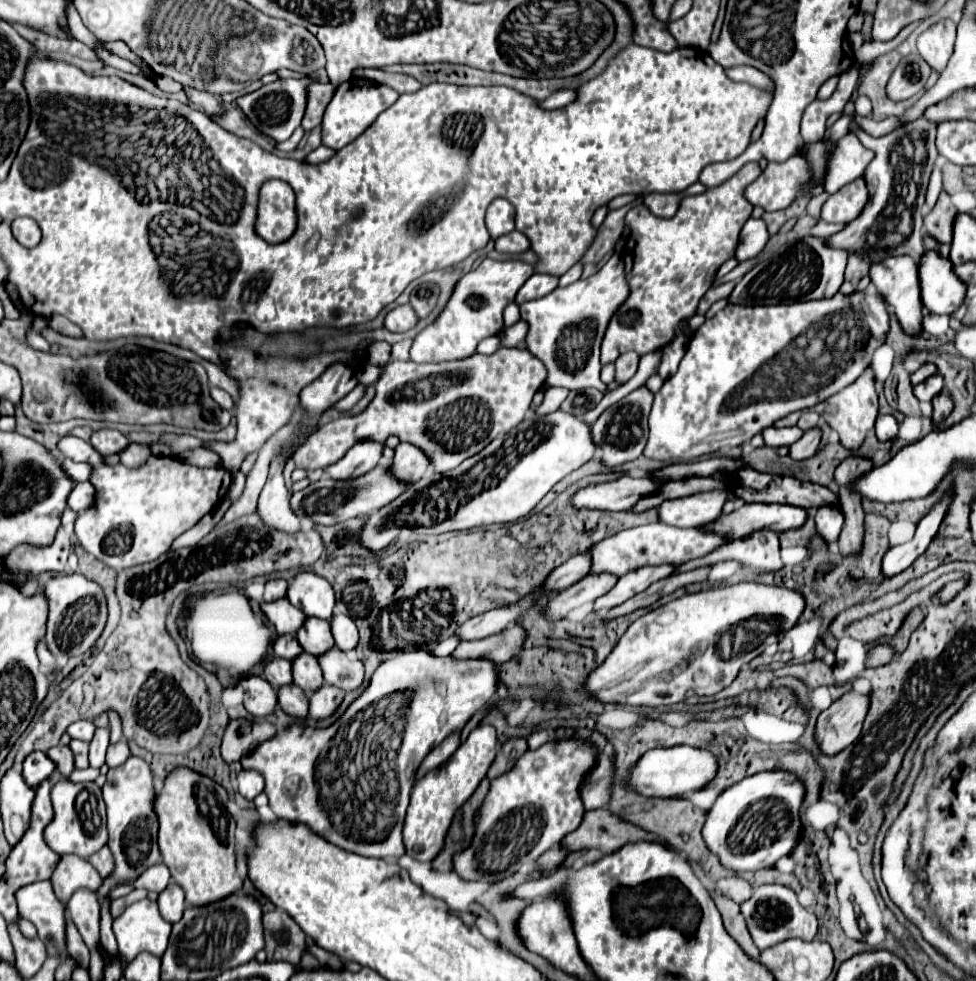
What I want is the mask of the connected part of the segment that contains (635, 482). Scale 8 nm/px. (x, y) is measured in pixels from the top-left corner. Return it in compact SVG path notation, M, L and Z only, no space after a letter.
M622 475L608 483L590 483L570 497L576 509L600 509L600 511L630 511L642 495L656 491L656 481L650 477L634 479Z

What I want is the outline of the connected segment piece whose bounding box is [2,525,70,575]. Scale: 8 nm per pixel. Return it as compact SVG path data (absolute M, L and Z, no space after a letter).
M60 525L54 541L48 547L18 545L14 551L4 555L4 567L24 575L42 575L48 571L66 573L66 559L70 553L70 535Z

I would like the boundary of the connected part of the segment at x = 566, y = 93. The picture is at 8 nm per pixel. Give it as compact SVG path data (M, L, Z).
M562 89L562 91L556 91L554 95L550 95L550 99L544 99L540 103L542 109L550 111L550 109L560 109L564 105L568 105L570 101L576 99L576 91L570 91L570 89Z

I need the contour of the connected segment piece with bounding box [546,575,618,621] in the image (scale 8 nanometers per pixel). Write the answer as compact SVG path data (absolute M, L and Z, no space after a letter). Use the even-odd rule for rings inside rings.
M588 575L586 579L580 579L576 585L564 589L558 597L550 601L546 617L550 621L558 621L566 617L572 609L594 603L598 597L606 595L616 585L616 581L618 581L616 575Z

